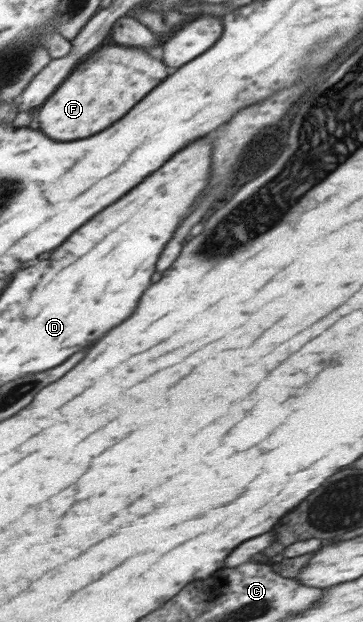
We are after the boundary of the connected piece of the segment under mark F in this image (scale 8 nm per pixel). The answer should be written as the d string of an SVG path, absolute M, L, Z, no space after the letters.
M100 48L84 64L58 86L58 90L40 106L38 122L40 132L46 132L50 140L80 140L88 138L112 122L122 118L138 100L142 100L158 82L162 82L172 70L168 70L158 58L150 58L144 48Z

